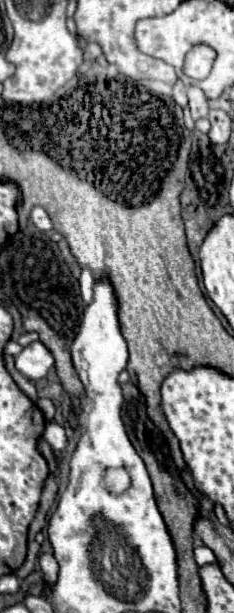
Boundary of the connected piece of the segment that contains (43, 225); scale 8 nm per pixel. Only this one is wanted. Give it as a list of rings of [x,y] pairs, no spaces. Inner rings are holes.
[[[38,206],[38,208],[34,208],[34,210],[30,212],[30,220],[32,220],[32,224],[34,224],[38,230],[42,230],[42,232],[52,230],[52,222],[50,222],[48,214],[46,214],[40,206]]]

